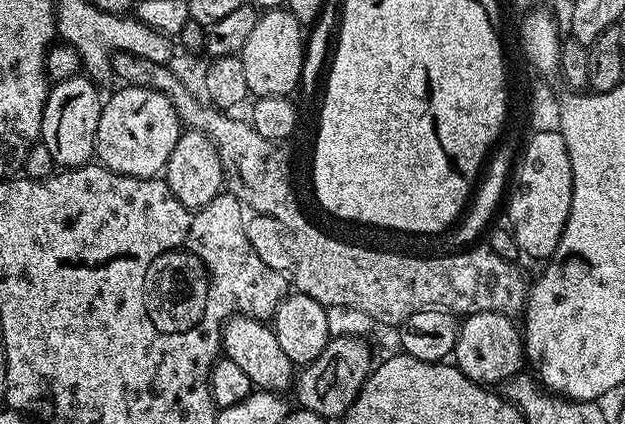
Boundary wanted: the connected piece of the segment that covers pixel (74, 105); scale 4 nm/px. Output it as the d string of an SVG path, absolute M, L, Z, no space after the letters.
M81 74L50 87L44 104L41 142L51 152L56 165L73 169L86 165L94 157L99 116L104 106L103 96L98 90L92 79Z

